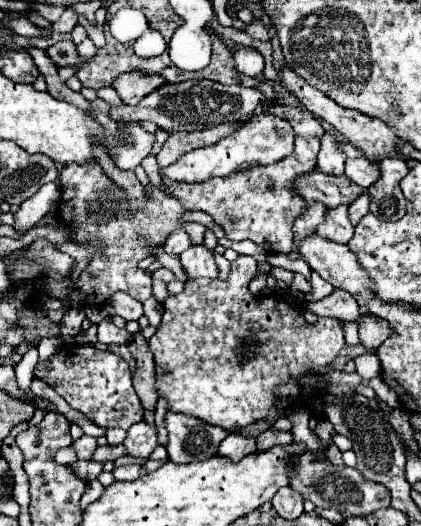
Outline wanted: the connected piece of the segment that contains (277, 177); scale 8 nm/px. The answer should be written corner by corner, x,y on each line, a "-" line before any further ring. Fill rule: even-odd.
271,107
271,113
283,115
295,127
295,149
289,157
275,165
253,167
249,171
231,173
229,177
209,179
207,183
165,183
167,191
181,201
187,211
205,211
215,223
225,229
227,239
251,239
269,253
291,253
293,251
293,219
303,213
305,201
293,199
293,179
301,173
309,173
317,167
324,129
305,107

